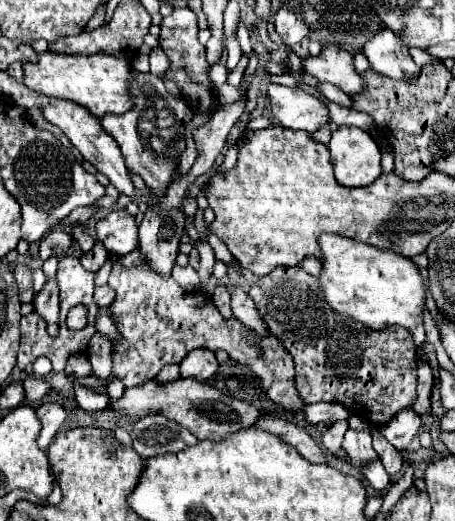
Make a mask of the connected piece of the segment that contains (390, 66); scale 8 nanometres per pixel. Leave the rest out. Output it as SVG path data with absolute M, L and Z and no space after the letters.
M388 28L374 34L364 44L362 54L368 58L370 68L374 72L394 80L416 78L416 72L420 72L420 66L414 64L408 46L400 38L396 38L396 34L392 34L392 30Z

